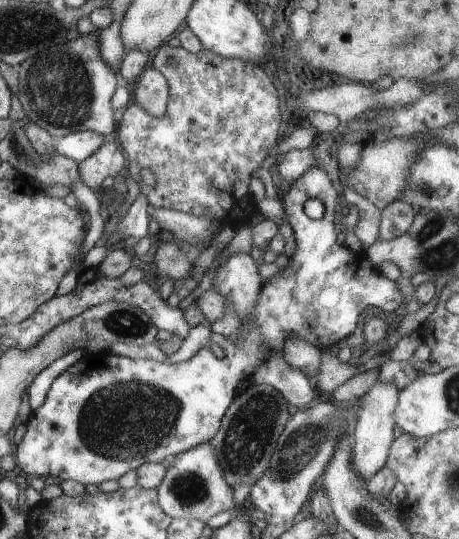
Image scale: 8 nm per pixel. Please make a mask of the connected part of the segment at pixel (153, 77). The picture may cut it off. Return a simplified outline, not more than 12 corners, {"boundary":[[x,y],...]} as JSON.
{"boundary":[[145,67],[131,87],[131,102],[150,115],[164,113],[165,77]]}

